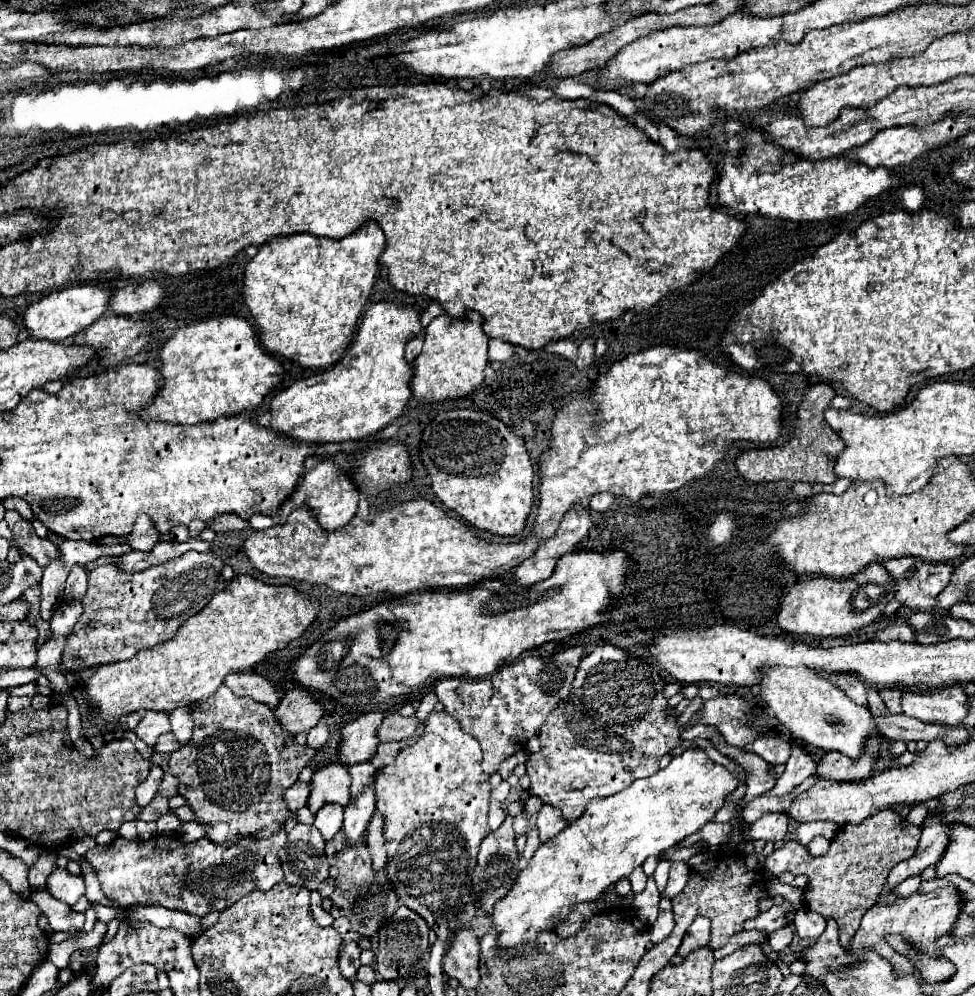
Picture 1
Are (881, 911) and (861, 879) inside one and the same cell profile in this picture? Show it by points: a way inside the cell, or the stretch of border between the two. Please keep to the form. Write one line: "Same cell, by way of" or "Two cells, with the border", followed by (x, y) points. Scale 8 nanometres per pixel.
Two cells, with the border (848, 950), (850, 942), (859, 930), (863, 915), (879, 900), (879, 897), (886, 890)

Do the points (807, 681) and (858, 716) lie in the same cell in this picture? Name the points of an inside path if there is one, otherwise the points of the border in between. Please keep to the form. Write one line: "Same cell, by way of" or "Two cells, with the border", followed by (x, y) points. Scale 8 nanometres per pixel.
Same cell, by way of (826, 703)

